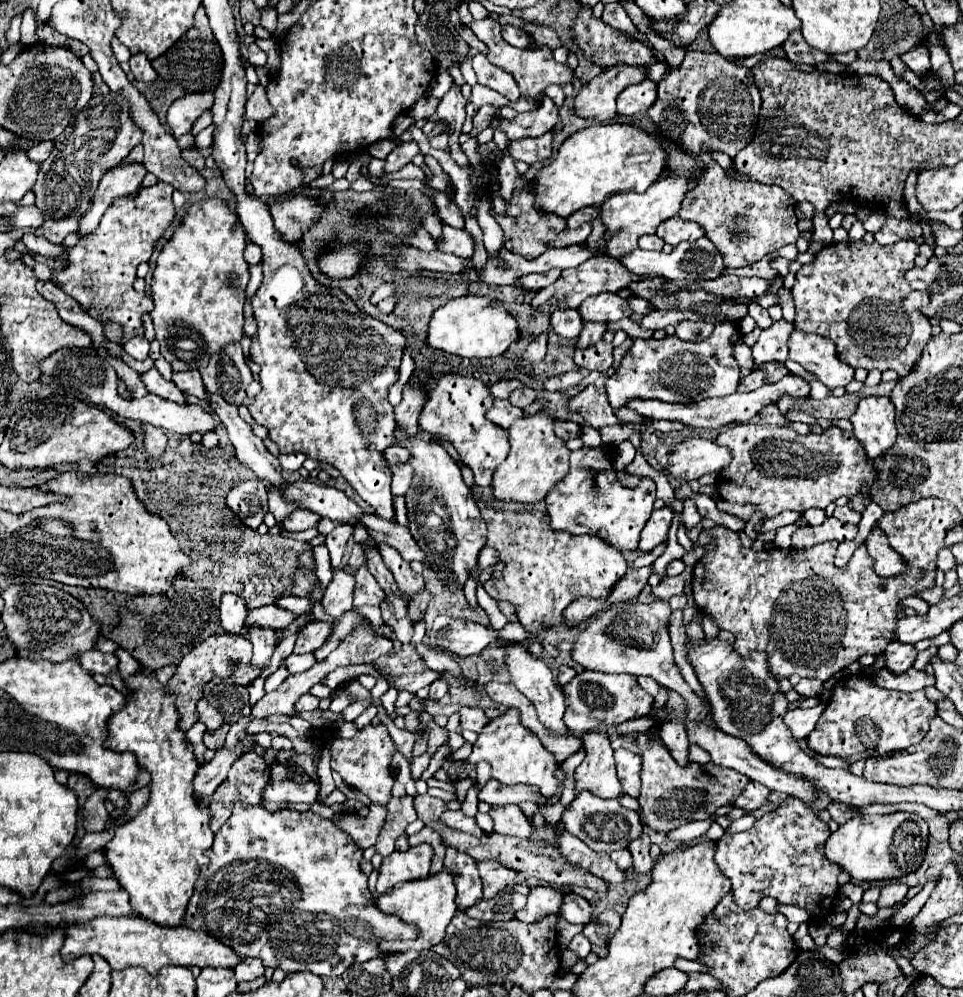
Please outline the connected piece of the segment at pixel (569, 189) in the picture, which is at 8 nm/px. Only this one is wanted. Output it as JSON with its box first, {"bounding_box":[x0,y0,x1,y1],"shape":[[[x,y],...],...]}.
{"bounding_box":[534,123,666,219],"shape":[[[618,123],[586,127],[586,129],[570,135],[560,145],[558,155],[536,173],[536,177],[534,177],[534,189],[536,189],[534,207],[536,207],[536,211],[554,213],[562,219],[568,219],[574,211],[578,211],[582,207],[602,205],[614,193],[626,193],[626,191],[644,193],[660,177],[660,173],[664,171],[664,163],[666,163],[666,155],[660,149],[660,145],[654,141],[654,137],[650,137],[646,131],[642,131],[638,127],[618,125]]]}

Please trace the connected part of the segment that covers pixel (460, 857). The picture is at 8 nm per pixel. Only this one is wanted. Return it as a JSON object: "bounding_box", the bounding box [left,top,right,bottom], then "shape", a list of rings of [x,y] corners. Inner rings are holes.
{"bounding_box":[444,847,482,911],"shape":[[[448,847],[444,867],[454,875],[454,883],[456,883],[456,889],[458,889],[458,895],[456,895],[458,909],[464,911],[464,909],[472,907],[474,903],[478,903],[480,897],[476,897],[476,895],[480,895],[482,883],[480,883],[476,861],[470,855],[452,851]]]}

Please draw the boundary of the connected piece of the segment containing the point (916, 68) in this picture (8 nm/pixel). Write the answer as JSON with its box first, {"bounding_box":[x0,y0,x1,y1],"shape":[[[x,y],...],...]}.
{"bounding_box":[902,45,930,77],"shape":[[[918,45],[918,47],[910,49],[908,53],[904,53],[904,55],[902,55],[902,61],[904,61],[918,77],[922,77],[922,75],[930,69],[930,53],[928,53],[928,49],[922,47],[922,45]]]}

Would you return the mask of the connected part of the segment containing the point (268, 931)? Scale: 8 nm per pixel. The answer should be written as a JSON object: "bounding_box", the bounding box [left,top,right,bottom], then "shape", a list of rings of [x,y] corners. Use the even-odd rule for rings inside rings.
{"bounding_box":[184,803,416,977],"shape":[[[234,803],[234,811],[232,811],[230,819],[214,835],[214,845],[206,851],[206,855],[208,855],[210,861],[200,871],[200,877],[196,881],[196,887],[194,887],[194,895],[192,895],[190,903],[188,903],[188,911],[186,911],[184,923],[190,929],[194,929],[194,931],[206,931],[208,935],[212,935],[214,939],[218,939],[220,943],[224,943],[230,949],[234,949],[240,957],[242,955],[250,955],[250,957],[262,959],[262,963],[266,967],[274,967],[274,969],[280,967],[286,973],[310,971],[310,973],[320,975],[320,977],[338,977],[352,963],[362,963],[362,961],[372,959],[372,957],[384,957],[378,951],[378,943],[382,939],[414,939],[414,935],[416,935],[416,927],[410,927],[410,925],[402,923],[396,915],[386,915],[386,913],[382,913],[382,911],[376,909],[374,897],[368,891],[368,883],[366,883],[368,879],[360,871],[362,849],[358,849],[356,843],[342,829],[338,829],[332,821],[318,817],[312,811],[300,813],[300,811],[282,809],[282,811],[274,811],[272,813],[272,811],[266,811],[262,805]]]}

